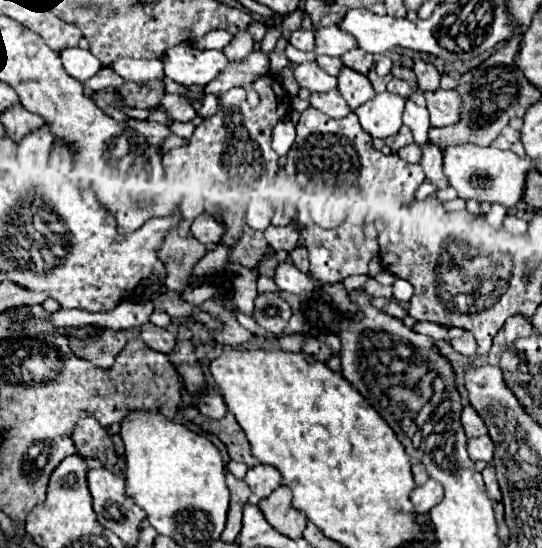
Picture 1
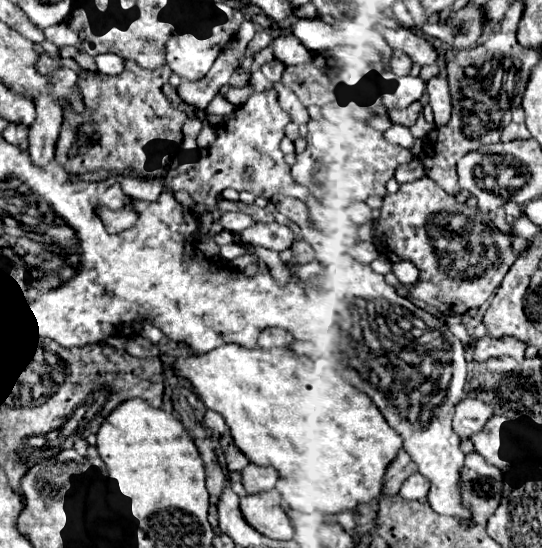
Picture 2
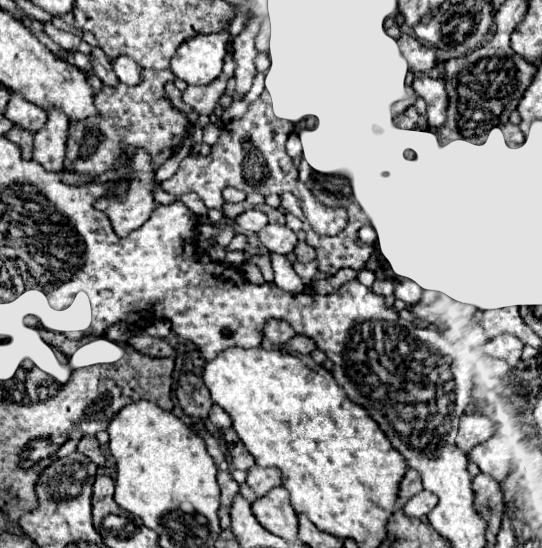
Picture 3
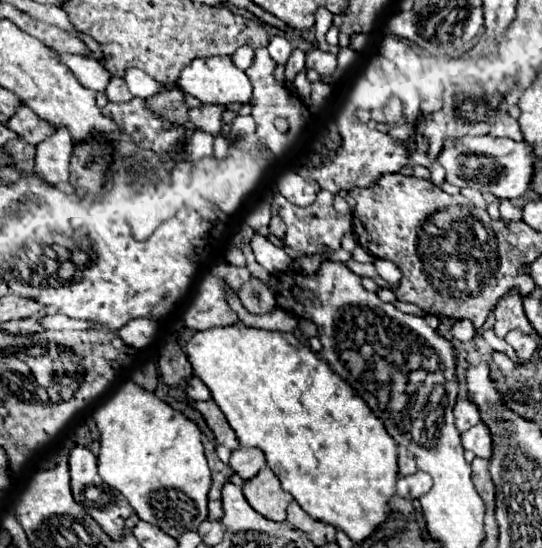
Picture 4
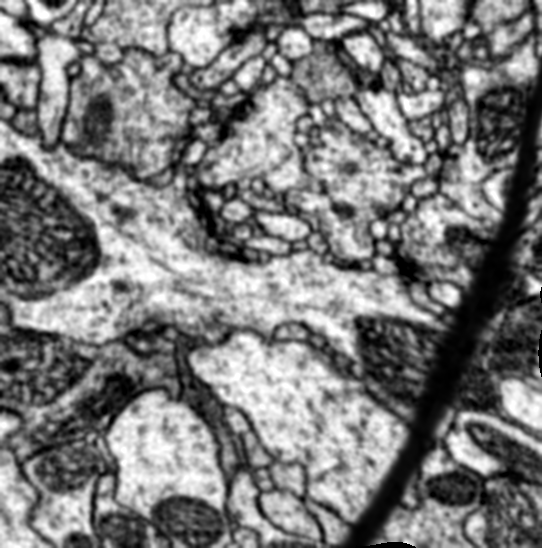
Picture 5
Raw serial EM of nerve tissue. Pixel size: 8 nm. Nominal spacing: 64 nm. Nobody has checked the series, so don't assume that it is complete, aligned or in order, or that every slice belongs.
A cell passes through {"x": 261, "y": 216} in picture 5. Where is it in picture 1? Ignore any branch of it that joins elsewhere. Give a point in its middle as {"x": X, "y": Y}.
{"x": 283, "y": 239}

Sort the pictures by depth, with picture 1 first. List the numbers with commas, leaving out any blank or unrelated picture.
1, 4, 3, 2, 5

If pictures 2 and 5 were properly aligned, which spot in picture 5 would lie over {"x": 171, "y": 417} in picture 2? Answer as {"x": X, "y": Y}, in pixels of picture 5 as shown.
{"x": 189, "y": 413}

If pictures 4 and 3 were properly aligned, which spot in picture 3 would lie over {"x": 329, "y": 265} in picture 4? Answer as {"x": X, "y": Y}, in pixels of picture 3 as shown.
{"x": 350, "y": 292}

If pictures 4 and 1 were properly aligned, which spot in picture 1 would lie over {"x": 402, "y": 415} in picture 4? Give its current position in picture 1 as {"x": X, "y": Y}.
{"x": 413, "y": 426}

